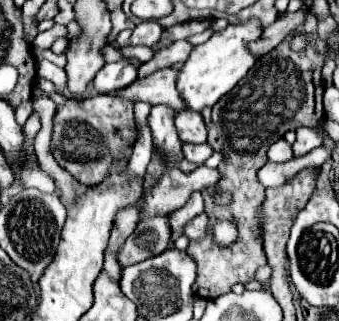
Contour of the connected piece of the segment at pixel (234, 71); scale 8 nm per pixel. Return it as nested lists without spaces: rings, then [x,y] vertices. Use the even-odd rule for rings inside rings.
[[[247,19],[243,23],[227,25],[227,29],[213,33],[213,37],[201,45],[195,45],[189,59],[179,71],[179,93],[183,95],[191,111],[201,111],[205,105],[215,105],[225,93],[229,93],[255,65],[257,57],[249,51],[249,43],[261,37],[259,19]]]

